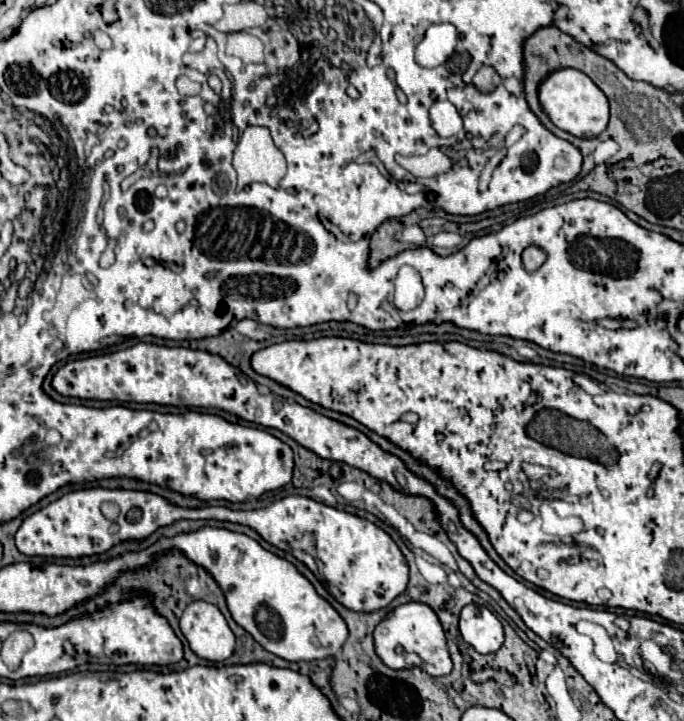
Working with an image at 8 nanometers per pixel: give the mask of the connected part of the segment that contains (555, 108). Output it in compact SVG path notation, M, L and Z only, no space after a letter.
M566 67L566 69L552 71L538 87L538 101L544 113L550 117L550 121L558 129L568 131L574 137L592 139L600 135L608 125L608 99L592 83L592 79L578 69Z

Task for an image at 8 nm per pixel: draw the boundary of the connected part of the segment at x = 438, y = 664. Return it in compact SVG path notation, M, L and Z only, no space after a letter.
M404 603L396 607L380 625L376 627L376 653L392 669L420 667L432 677L444 677L452 671L452 659L446 645L446 635L436 613L424 603Z

